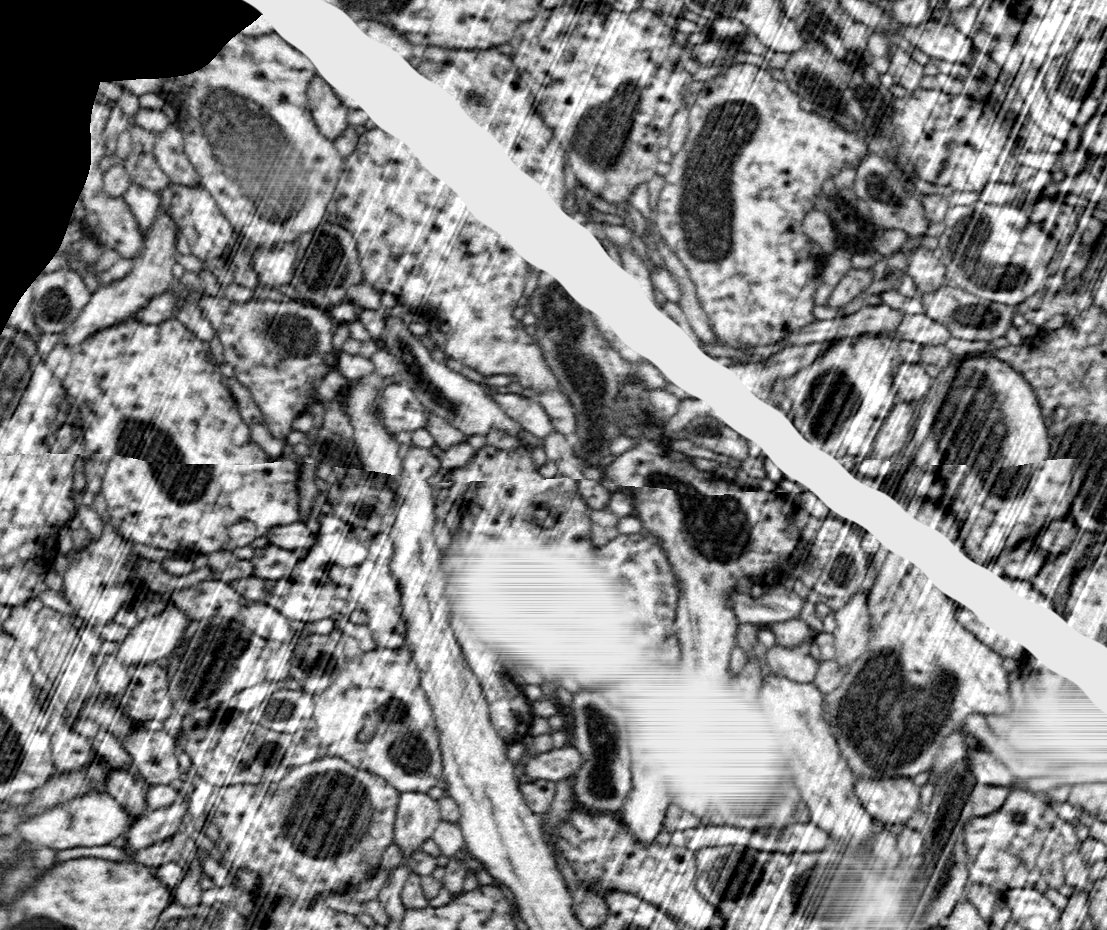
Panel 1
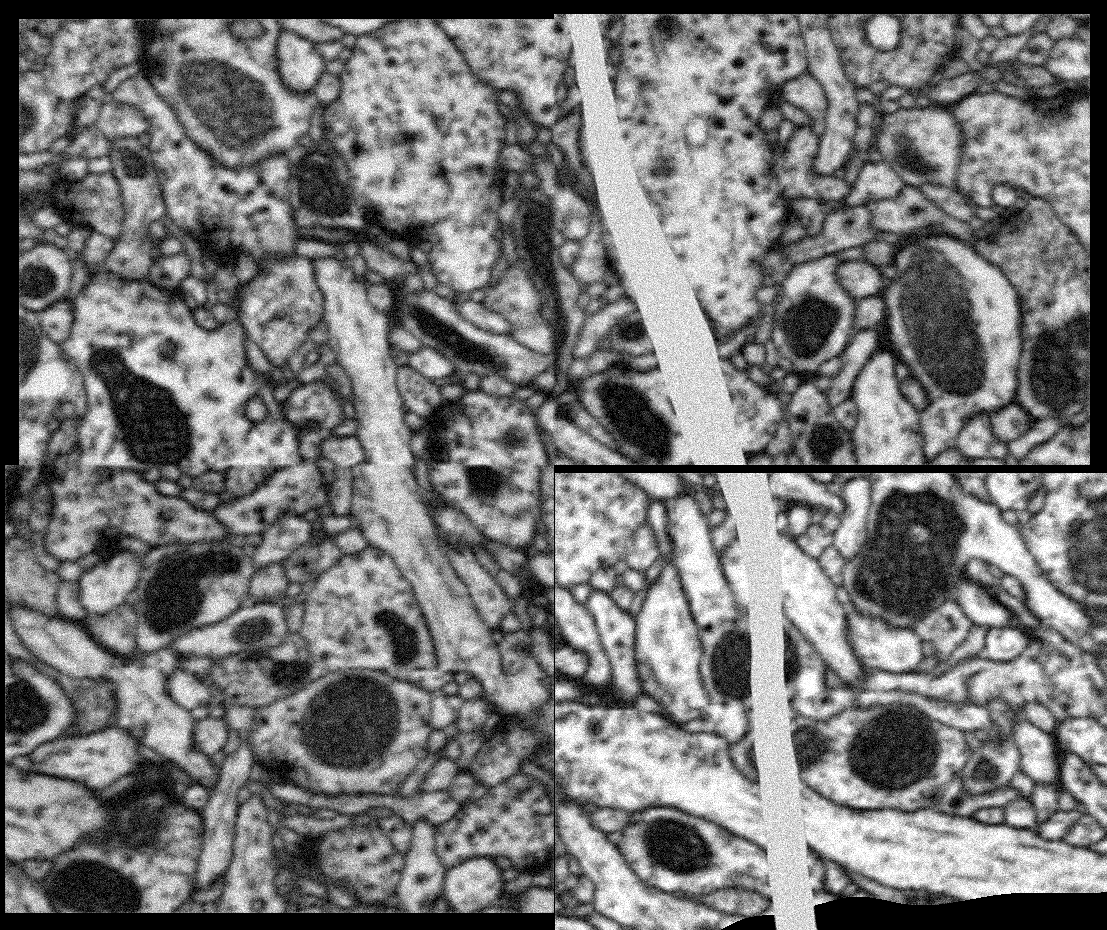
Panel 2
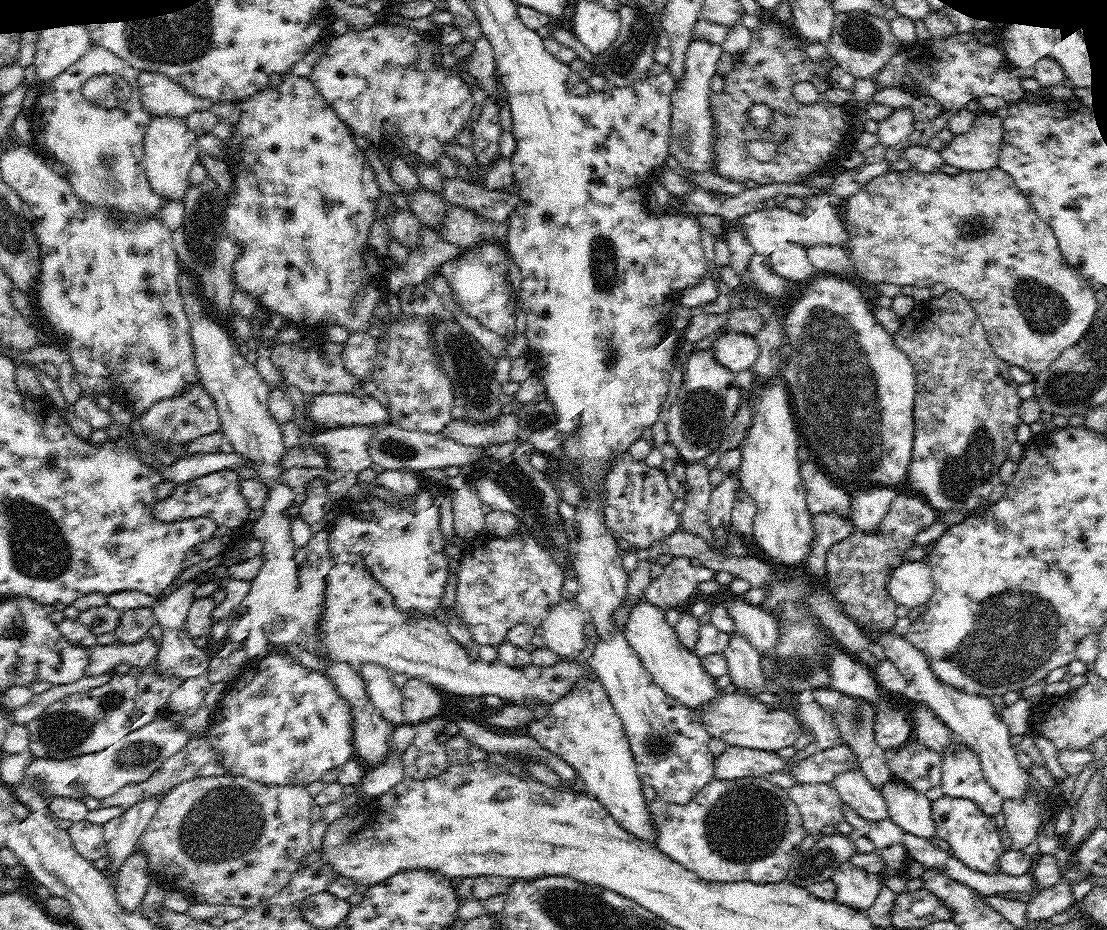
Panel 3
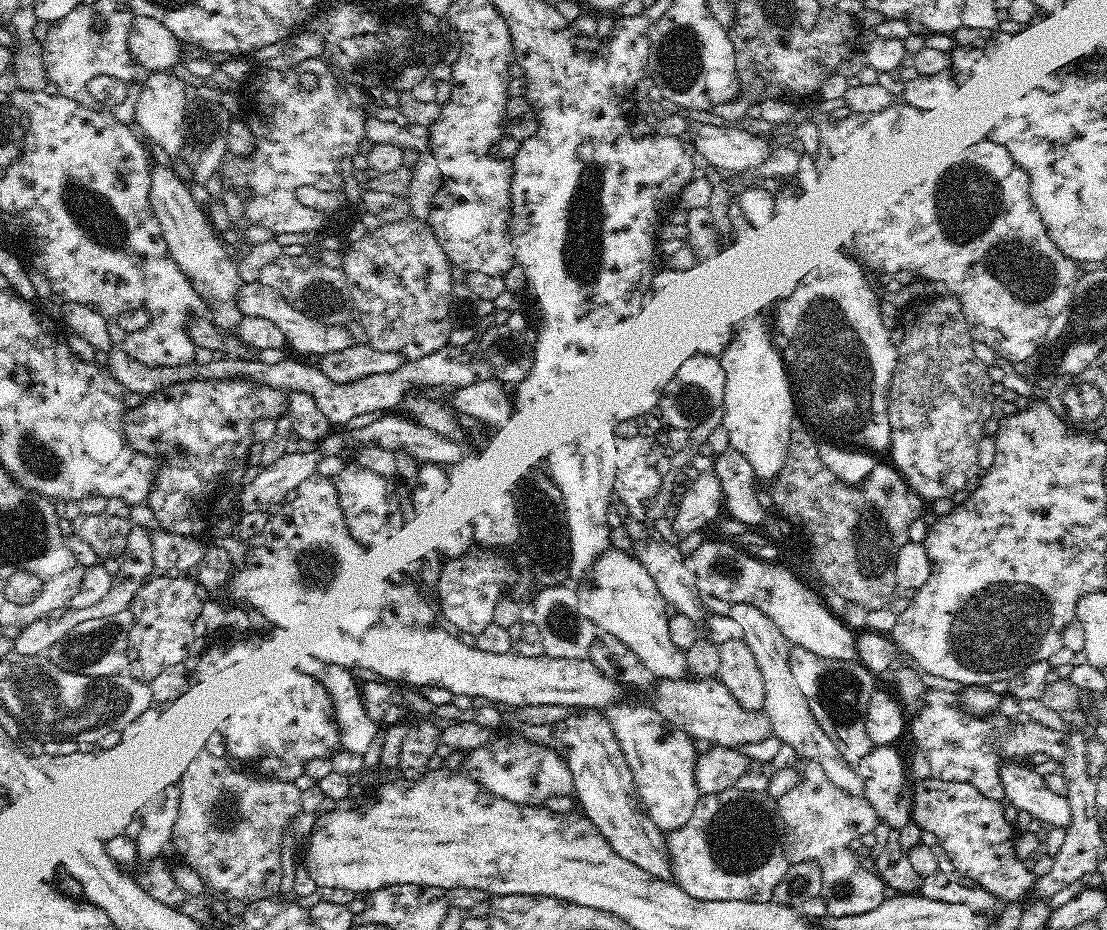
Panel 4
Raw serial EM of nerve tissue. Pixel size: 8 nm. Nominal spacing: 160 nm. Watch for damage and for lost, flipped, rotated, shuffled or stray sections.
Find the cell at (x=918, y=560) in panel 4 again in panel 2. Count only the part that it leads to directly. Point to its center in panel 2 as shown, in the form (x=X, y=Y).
(x=1012, y=486)

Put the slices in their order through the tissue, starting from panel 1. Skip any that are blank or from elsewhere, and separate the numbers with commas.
1, 2, 3, 4

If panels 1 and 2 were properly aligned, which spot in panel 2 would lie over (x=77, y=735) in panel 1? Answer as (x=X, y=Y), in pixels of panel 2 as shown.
(x=54, y=668)

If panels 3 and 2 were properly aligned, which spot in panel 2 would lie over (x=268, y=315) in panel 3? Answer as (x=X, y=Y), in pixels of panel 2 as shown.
(x=378, y=225)

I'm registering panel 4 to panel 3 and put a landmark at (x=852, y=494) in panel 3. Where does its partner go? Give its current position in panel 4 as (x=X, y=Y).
(x=835, y=462)

